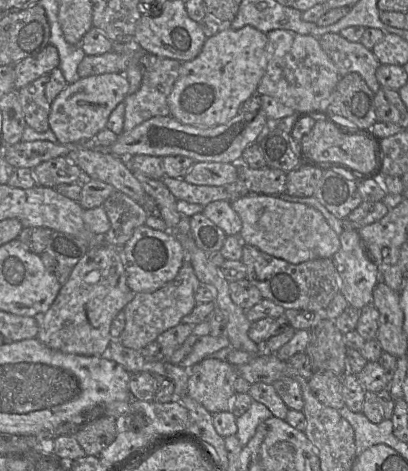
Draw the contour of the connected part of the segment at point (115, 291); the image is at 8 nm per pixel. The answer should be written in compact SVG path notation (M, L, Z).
M106 243L94 245L76 264L48 311L34 317L38 324L36 339L63 353L106 356L113 340L111 324L134 296L126 281L123 247Z

